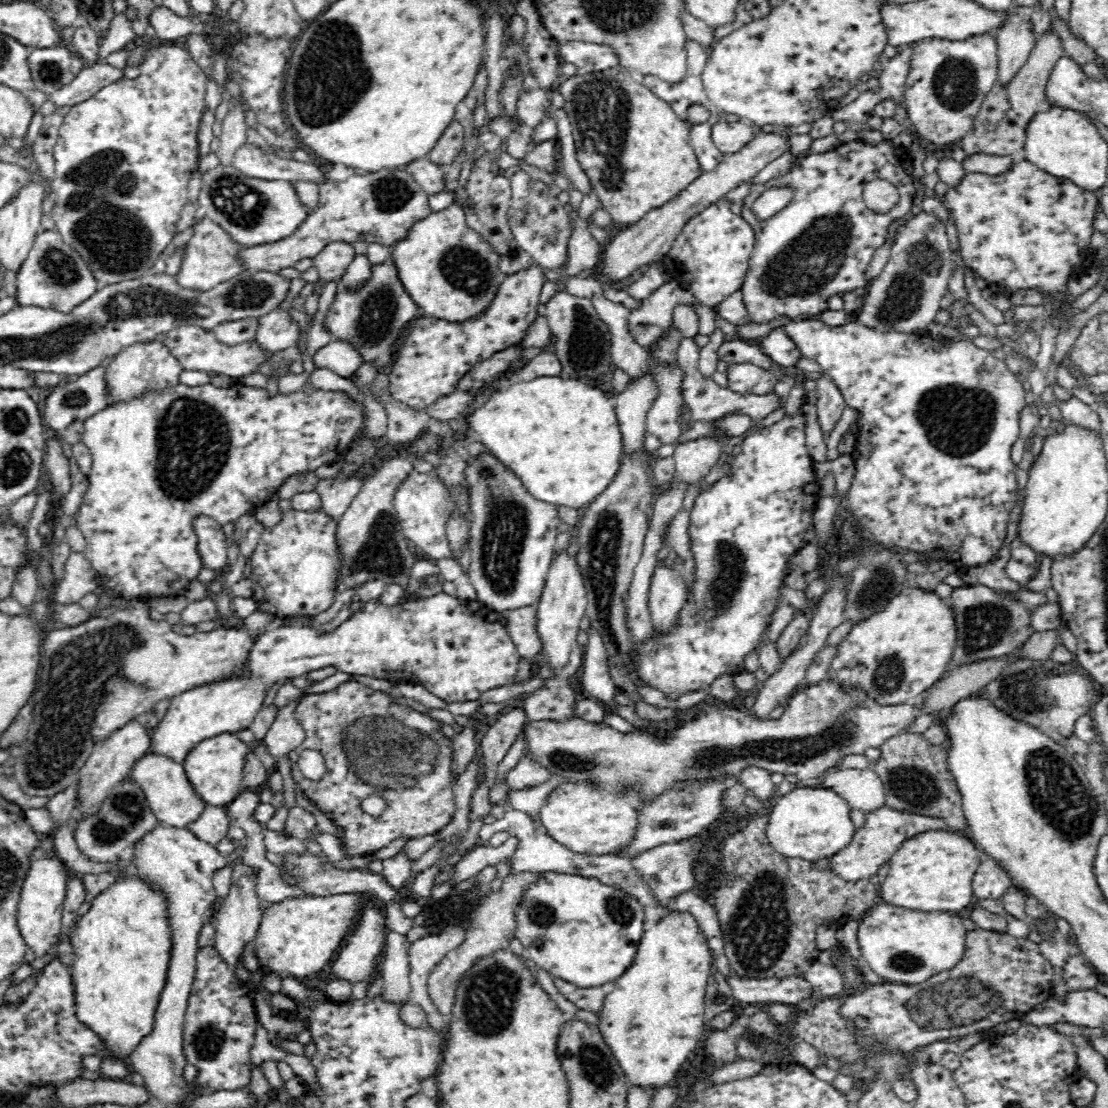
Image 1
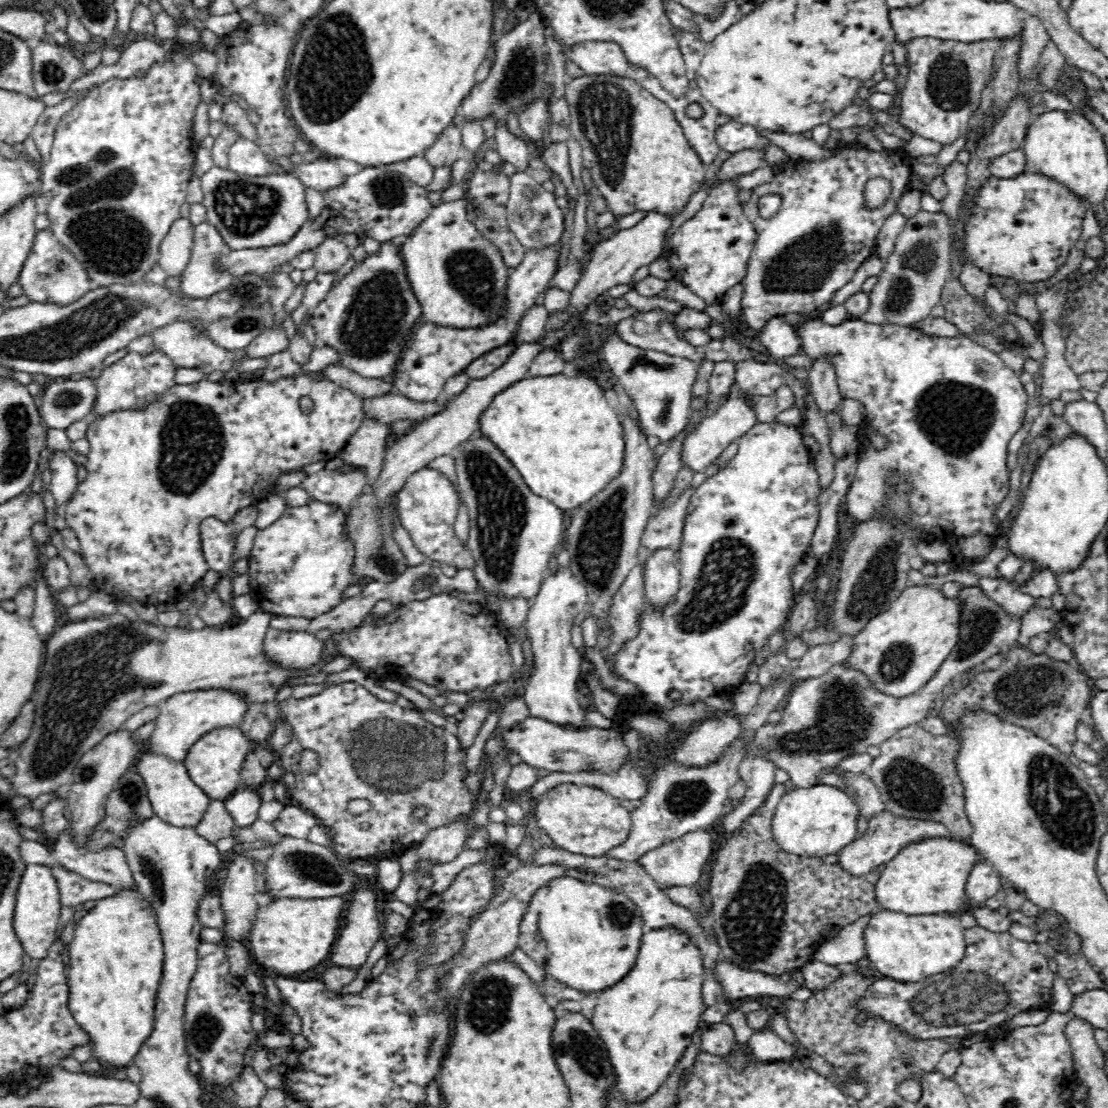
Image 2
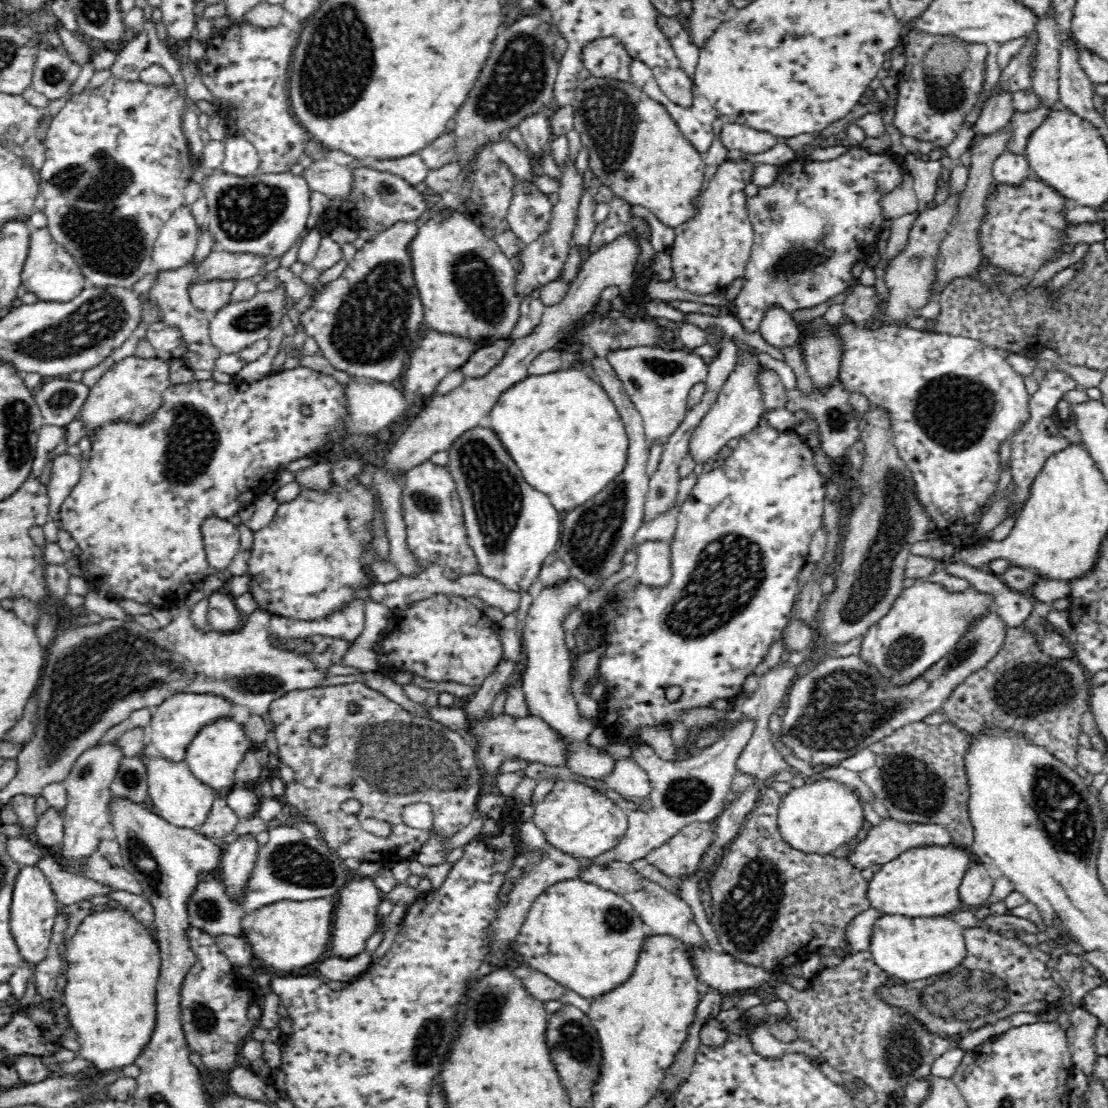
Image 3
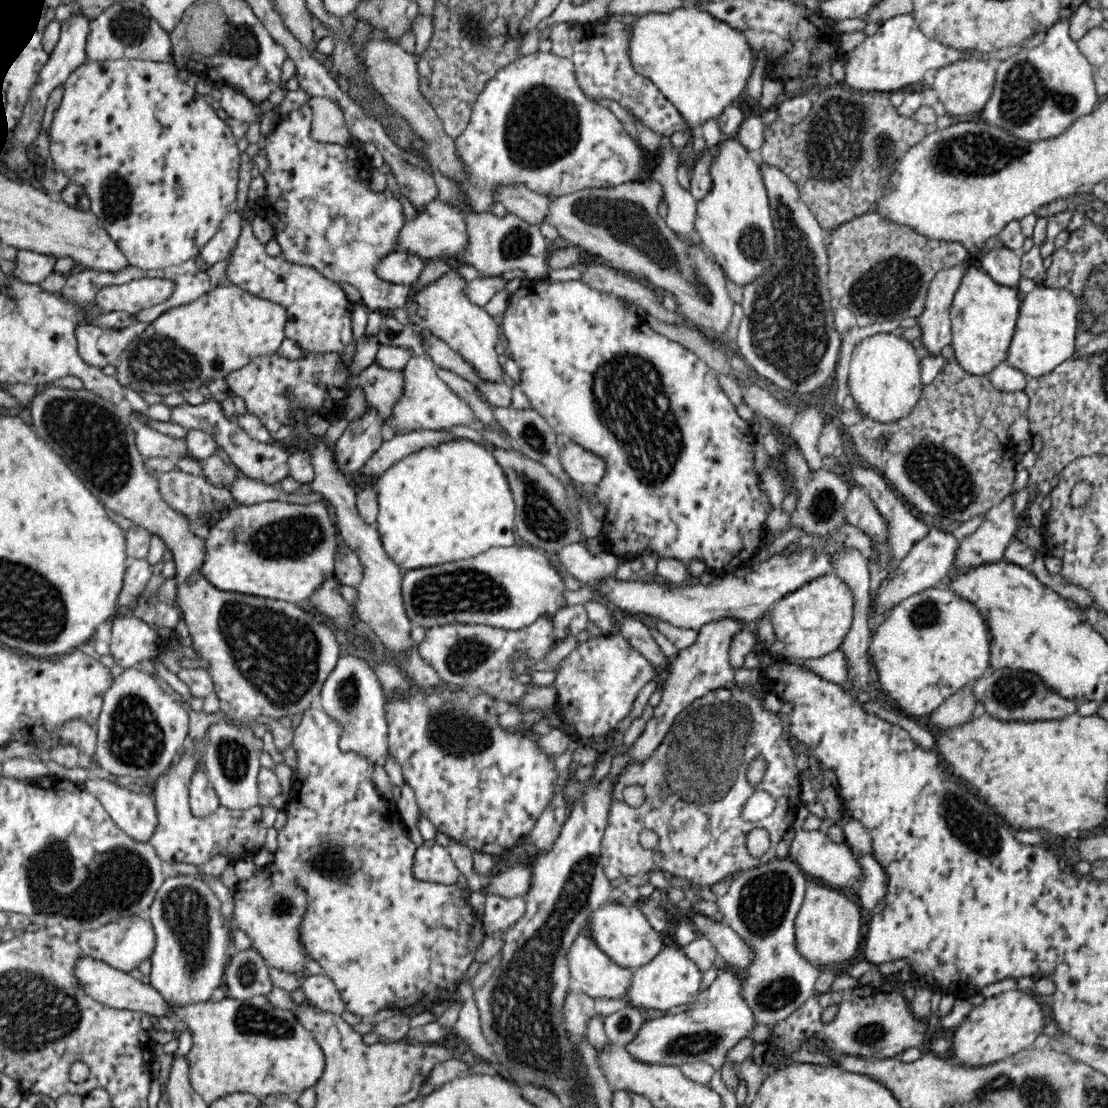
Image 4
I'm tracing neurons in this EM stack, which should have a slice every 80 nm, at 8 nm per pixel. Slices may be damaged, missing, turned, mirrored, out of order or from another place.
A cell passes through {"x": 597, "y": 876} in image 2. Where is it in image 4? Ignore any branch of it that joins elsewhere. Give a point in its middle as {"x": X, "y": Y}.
{"x": 929, "y": 561}

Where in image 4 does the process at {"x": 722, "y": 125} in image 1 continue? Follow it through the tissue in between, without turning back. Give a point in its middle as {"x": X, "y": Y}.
{"x": 226, "y": 239}

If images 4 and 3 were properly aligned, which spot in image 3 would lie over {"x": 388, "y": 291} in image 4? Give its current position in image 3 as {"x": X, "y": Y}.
{"x": 751, "y": 313}

